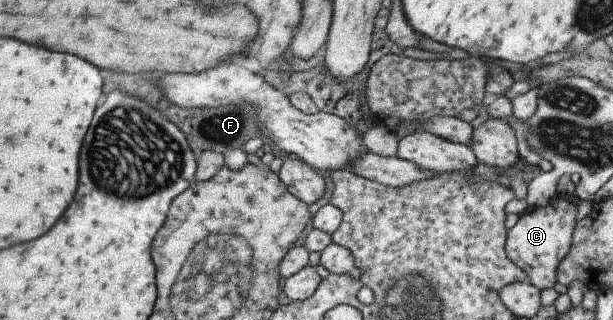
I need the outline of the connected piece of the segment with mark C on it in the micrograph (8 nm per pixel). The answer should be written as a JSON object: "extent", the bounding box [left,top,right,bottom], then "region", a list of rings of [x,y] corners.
{"extent":[505,194,579,291],"region":[[[555,194],[548,206],[528,210],[518,219],[517,224],[507,233],[505,251],[507,257],[528,276],[529,282],[541,291],[553,287],[558,265],[571,247],[576,223],[579,200],[573,195]]]}

